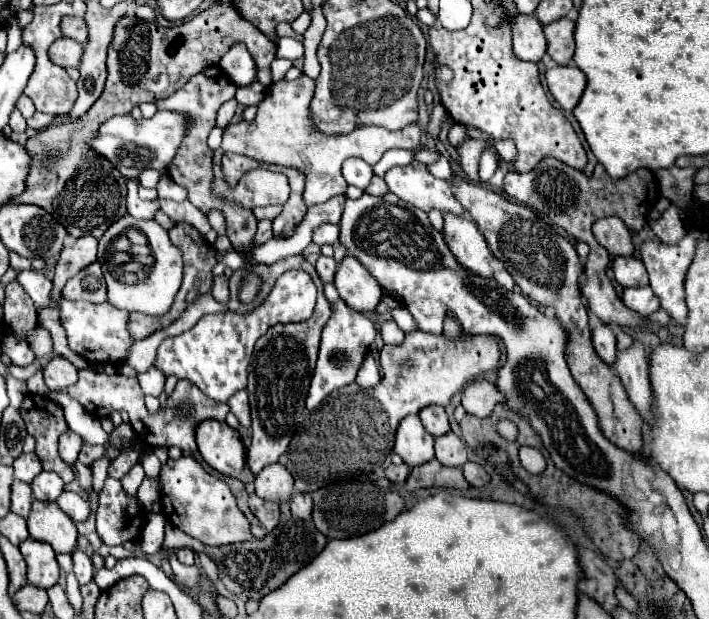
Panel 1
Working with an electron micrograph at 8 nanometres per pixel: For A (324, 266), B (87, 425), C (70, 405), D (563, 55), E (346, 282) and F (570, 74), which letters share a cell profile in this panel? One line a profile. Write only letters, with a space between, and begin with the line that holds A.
A
B C
D
E
F

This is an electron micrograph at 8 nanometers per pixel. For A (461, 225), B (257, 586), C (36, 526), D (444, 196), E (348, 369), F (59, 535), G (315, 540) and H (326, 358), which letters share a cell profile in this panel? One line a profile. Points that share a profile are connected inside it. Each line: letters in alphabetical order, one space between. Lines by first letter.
A
B G
C F
D
E H

